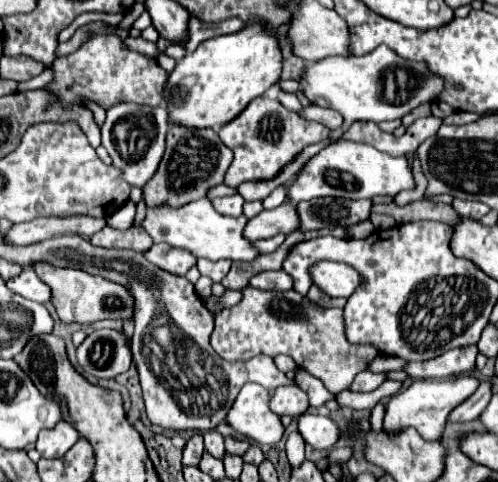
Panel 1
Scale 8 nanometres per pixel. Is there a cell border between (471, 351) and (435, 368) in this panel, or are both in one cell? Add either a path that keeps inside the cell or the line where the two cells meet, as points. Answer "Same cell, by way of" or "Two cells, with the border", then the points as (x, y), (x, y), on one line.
Same cell, by way of (457, 367)

